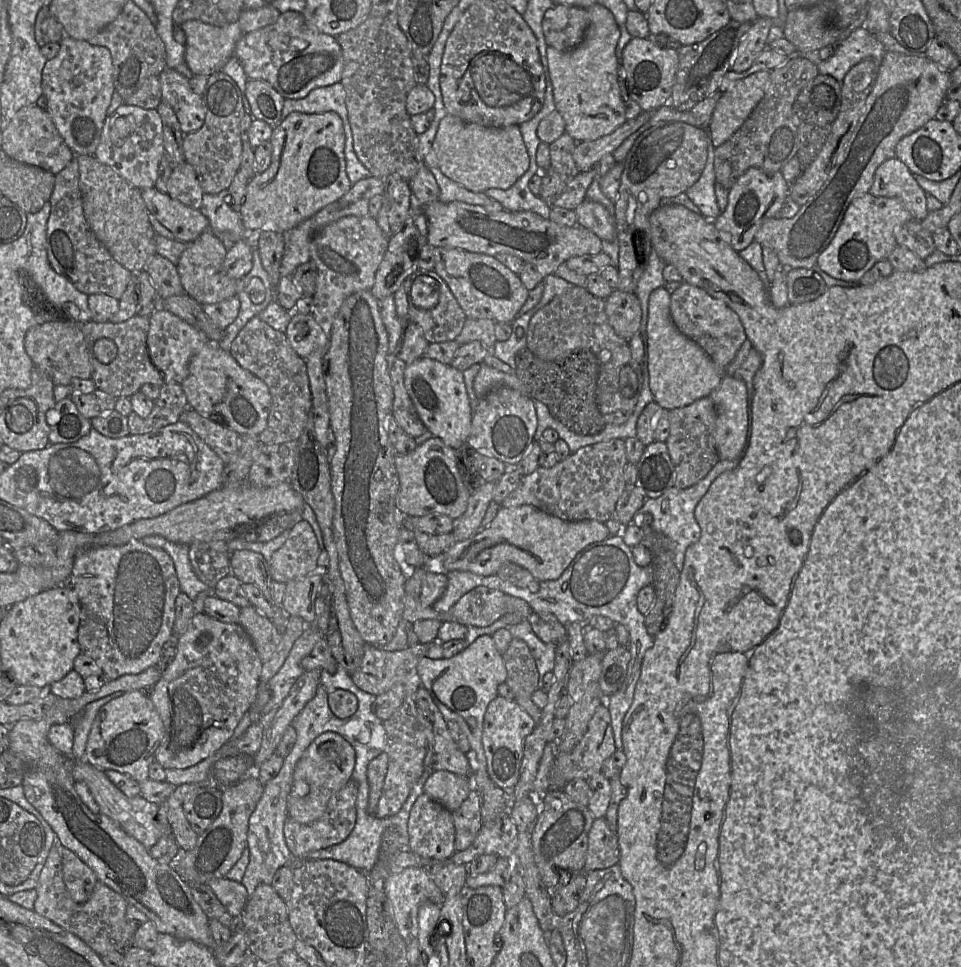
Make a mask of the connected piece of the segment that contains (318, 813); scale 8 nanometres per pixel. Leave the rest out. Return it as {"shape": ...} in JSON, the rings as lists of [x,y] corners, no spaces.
{"shape":[[[325,732],[317,736],[303,752],[293,773],[293,782],[305,781],[310,787],[309,793],[304,797],[289,793],[287,797],[288,817],[301,824],[309,824],[318,820],[325,813],[330,797],[352,778],[355,761],[354,748],[340,734]]]}

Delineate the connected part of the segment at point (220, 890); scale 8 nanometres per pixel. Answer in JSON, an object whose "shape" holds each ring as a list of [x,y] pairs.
{"shape":[[[226,877],[213,878],[206,883],[232,917],[242,916],[248,900],[245,886]]]}

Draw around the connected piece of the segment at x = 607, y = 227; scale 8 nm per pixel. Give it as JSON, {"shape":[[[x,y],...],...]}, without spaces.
{"shape":[[[585,199],[574,210],[578,226],[588,229],[601,240],[615,239],[614,220],[606,207]]]}

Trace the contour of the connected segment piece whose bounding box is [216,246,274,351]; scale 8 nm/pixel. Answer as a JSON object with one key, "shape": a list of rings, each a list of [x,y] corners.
{"shape":[[[255,246],[252,252],[252,264],[252,269],[238,282],[239,313],[234,322],[224,330],[222,339],[216,343],[224,350],[229,351],[232,341],[246,323],[259,315],[274,300],[274,290]]]}

